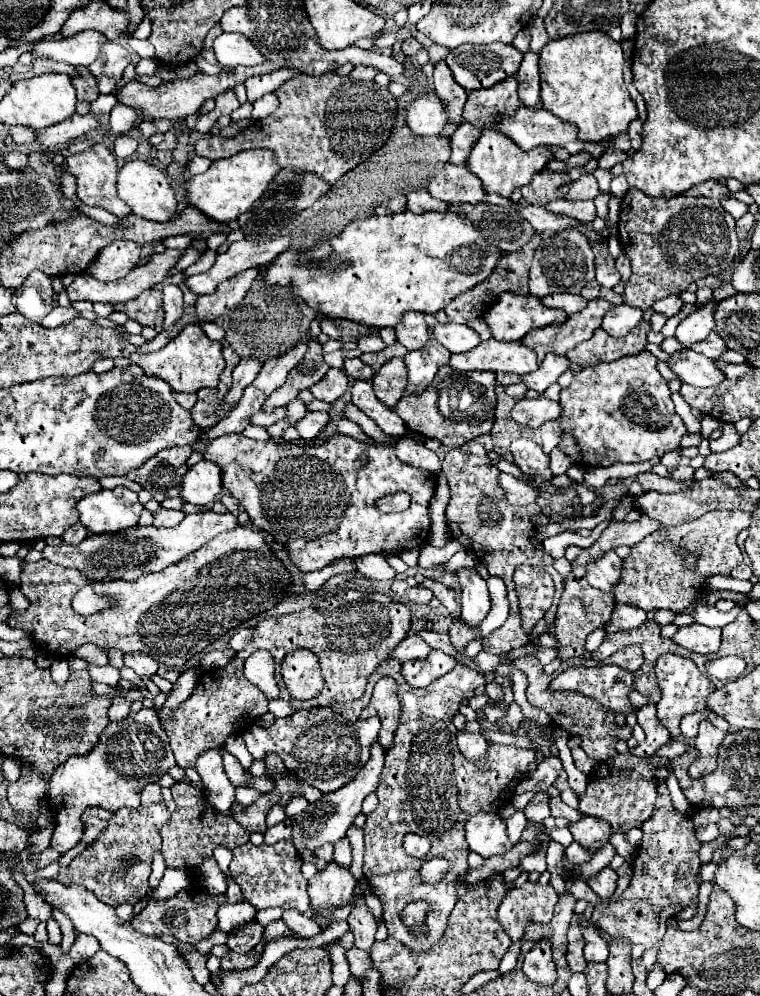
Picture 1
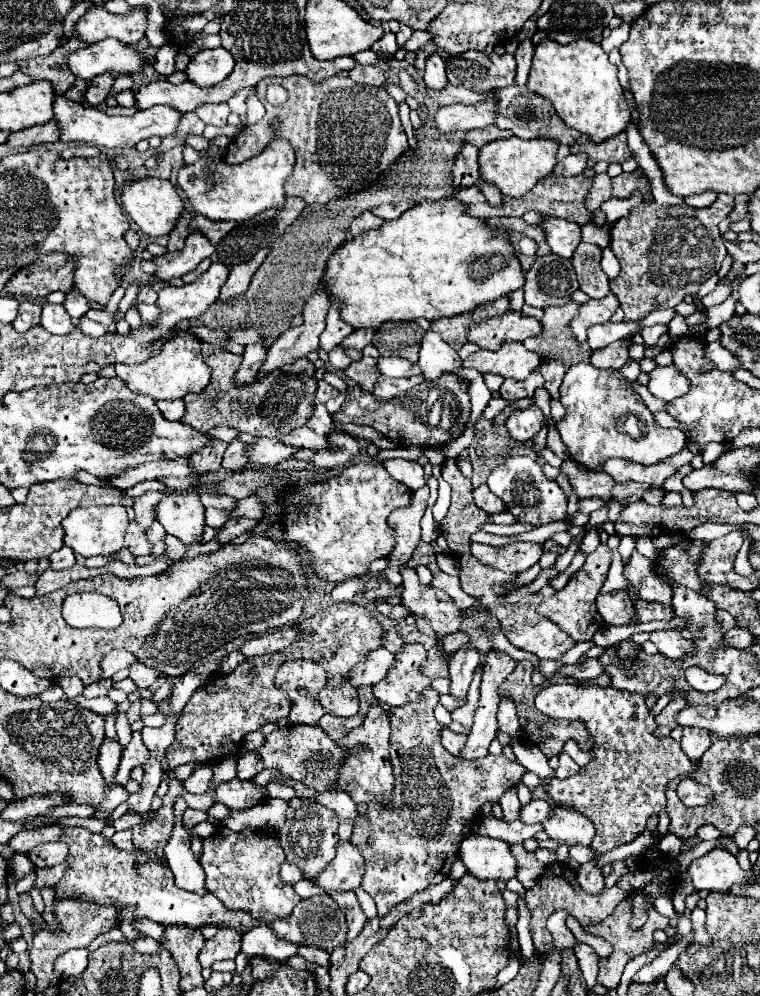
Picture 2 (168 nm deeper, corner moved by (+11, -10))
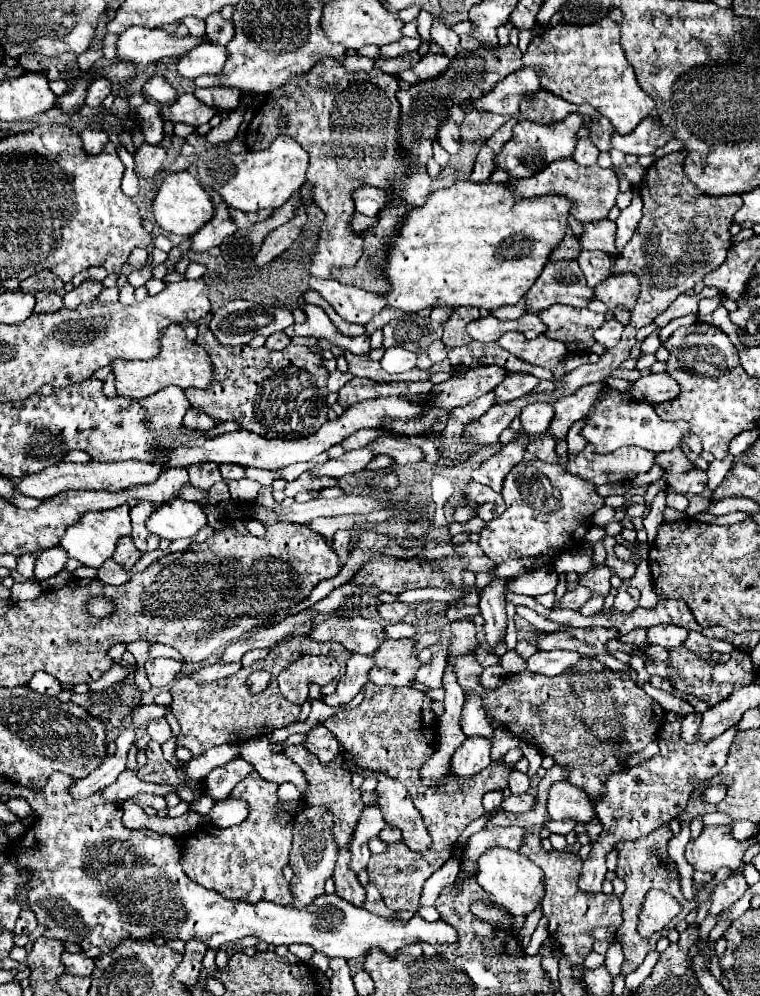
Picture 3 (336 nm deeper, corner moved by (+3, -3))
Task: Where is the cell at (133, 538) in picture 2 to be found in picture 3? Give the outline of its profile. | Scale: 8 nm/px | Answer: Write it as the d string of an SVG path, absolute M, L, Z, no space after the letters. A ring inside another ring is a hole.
M123 537L119 543L117 543L117 549L113 553L113 561L117 565L121 565L123 569L131 569L135 565L135 561L141 557L141 553L135 549L131 537Z

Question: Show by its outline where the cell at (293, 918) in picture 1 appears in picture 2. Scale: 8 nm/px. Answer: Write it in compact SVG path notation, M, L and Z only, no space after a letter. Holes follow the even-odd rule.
M297 946L297 954L301 954L305 960L315 962L319 966L329 966L329 952L321 950L321 948L305 948L305 946Z

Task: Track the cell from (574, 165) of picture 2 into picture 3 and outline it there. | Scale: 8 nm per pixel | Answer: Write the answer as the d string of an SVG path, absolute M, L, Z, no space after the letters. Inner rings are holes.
M583 137L583 139L579 139L579 143L575 147L573 161L577 161L579 165L595 165L597 155L599 155L599 149L589 141L589 137Z

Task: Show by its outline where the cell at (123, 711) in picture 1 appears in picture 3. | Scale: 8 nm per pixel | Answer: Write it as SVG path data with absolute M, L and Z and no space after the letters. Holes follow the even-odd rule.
M127 769L127 771L123 771L123 773L119 775L119 779L117 779L113 785L109 785L107 789L103 789L103 793L105 793L103 797L105 797L105 799L109 797L109 801L113 801L113 803L121 803L139 793L165 796L168 793L174 793L180 787L185 786L175 787L174 785L142 781L137 777L135 771L129 771L129 769Z

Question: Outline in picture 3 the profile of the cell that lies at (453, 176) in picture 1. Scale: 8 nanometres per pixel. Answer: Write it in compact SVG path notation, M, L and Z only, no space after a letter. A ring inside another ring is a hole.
M565 159L565 161L555 161L555 163L547 165L543 171L539 171L533 177L513 181L513 191L517 197L523 197L523 199L541 197L541 195L549 195L549 193L565 195L573 201L571 215L575 219L579 219L581 223L593 223L593 221L607 219L611 207L615 205L615 197L619 193L619 181L611 169L603 169L599 165L581 167L573 159Z

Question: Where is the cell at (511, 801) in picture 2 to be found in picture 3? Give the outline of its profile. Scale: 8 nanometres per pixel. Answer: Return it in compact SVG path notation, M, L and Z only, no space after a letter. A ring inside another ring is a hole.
M511 771L511 775L509 775L509 789L511 789L511 793L515 793L515 795L521 795L521 793L525 793L527 789L529 789L529 777L525 775L525 773L519 773L519 771Z

